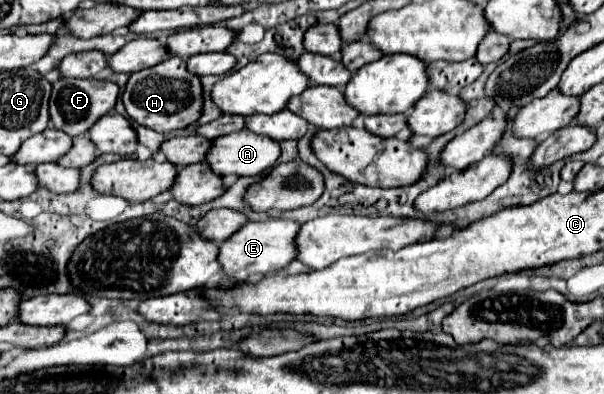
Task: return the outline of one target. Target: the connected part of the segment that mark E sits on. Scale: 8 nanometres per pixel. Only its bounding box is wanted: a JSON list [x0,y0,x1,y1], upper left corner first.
[219,218,299,282]

